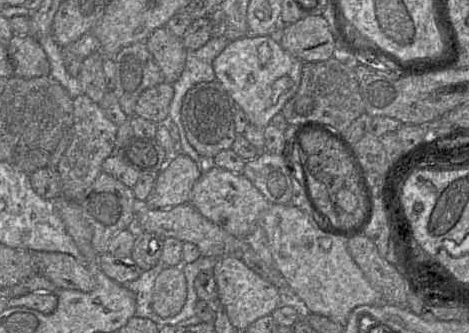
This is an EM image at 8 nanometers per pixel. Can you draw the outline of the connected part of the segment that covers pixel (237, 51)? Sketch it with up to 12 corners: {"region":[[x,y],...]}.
{"region":[[249,33],[213,60],[216,79],[264,129],[304,62]]}

